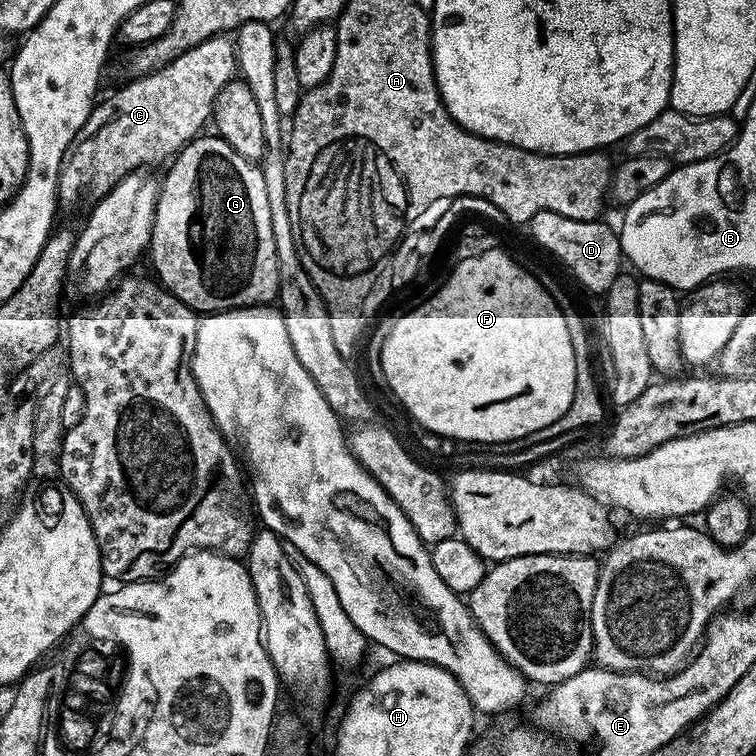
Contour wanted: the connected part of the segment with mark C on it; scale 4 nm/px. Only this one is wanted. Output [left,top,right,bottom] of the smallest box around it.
[56,35,237,204]

